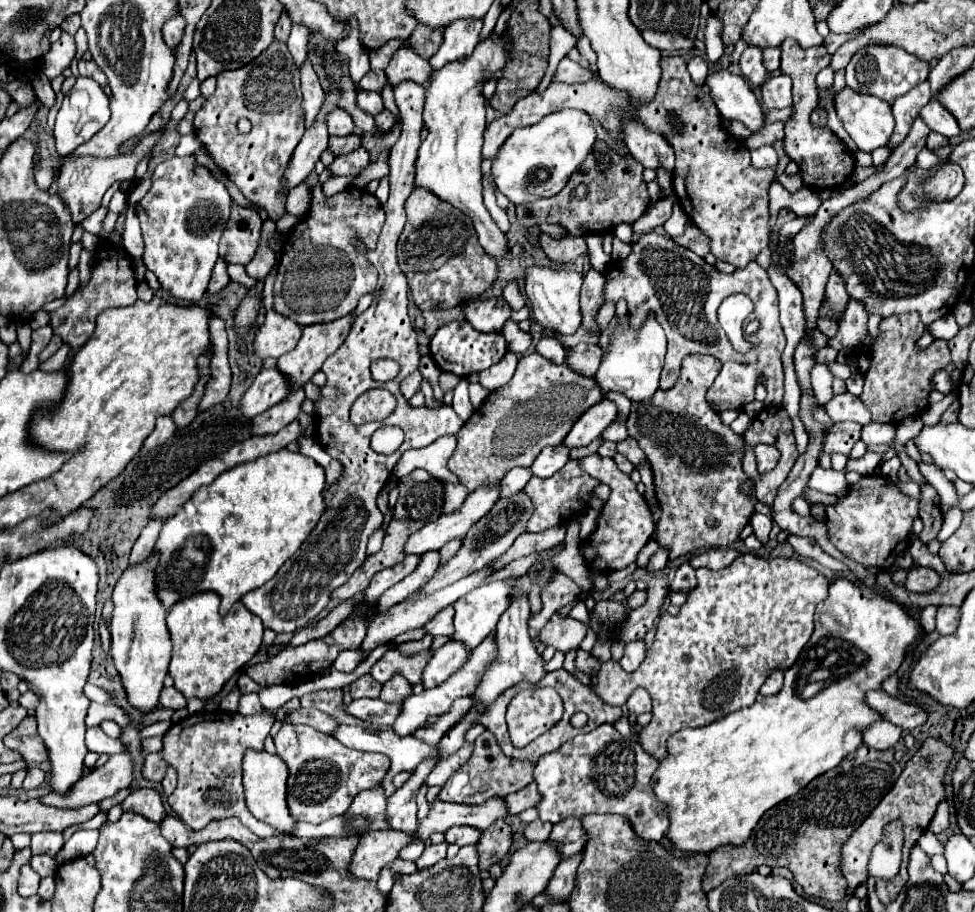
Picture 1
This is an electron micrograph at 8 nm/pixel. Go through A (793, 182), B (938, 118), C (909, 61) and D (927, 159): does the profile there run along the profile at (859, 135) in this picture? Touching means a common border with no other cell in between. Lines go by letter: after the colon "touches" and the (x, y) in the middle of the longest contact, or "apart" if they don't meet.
A: apart
B: apart
C: touches (868, 94)
D: apart

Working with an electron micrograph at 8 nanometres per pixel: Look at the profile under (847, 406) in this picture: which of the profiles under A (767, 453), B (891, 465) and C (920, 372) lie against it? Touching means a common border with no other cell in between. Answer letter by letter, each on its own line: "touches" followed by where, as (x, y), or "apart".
A: apart
B: apart
C: touches (866, 408)

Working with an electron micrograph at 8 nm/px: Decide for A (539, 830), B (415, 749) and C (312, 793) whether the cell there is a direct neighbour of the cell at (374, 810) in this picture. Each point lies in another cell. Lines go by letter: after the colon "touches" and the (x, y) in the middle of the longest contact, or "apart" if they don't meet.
A: apart
B: touches (383, 790)
C: touches (360, 792)

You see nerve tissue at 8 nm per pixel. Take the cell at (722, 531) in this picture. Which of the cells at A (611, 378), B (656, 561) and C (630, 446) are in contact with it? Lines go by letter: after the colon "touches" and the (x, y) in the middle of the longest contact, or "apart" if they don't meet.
A: touches (646, 399)
B: touches (668, 551)
C: touches (639, 446)

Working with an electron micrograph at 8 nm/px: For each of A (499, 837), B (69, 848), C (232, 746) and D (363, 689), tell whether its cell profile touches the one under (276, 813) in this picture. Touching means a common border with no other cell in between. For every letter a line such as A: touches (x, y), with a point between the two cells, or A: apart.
A: apart
B: apart
C: touches (244, 791)
D: apart

